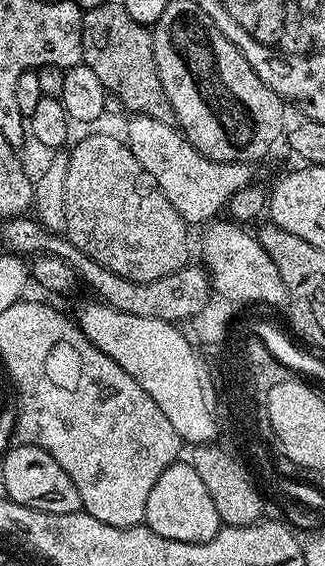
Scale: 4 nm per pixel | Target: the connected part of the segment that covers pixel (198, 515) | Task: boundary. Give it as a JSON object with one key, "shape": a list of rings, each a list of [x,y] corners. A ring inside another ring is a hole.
{"shape":[[[190,461],[174,462],[157,479],[157,484],[149,492],[149,500],[145,503],[143,522],[157,536],[165,536],[169,540],[182,542],[208,542],[217,536],[221,523],[217,516],[217,507],[213,505],[213,496],[209,496],[201,476],[193,472]]]}

